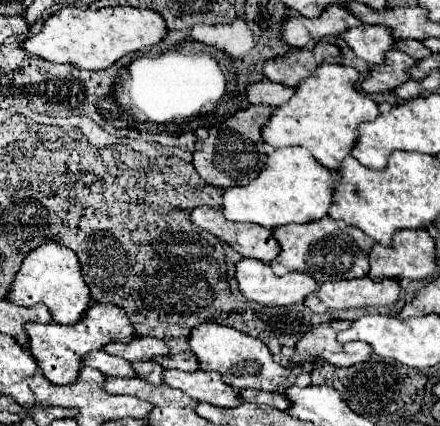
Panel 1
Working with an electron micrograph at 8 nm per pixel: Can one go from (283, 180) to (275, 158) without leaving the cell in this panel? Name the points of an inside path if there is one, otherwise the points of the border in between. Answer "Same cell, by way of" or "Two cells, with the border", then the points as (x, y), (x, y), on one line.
Same cell, by way of (280, 170)

